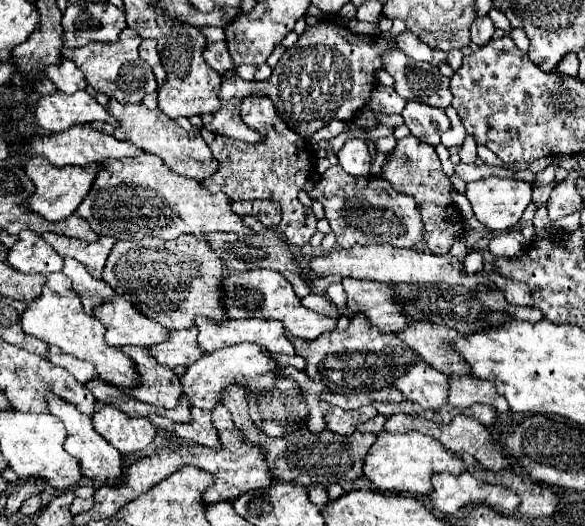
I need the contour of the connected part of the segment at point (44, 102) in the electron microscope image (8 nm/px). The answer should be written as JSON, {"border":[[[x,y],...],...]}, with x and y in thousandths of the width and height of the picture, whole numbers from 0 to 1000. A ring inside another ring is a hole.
{"border":[[[97,169],[74,181],[60,196],[60,226],[77,249],[87,253],[111,249],[121,238],[145,238],[152,230],[179,230],[200,238],[200,230],[183,215],[183,207],[169,200],[149,173],[111,181]]]}

